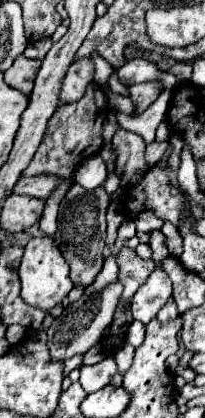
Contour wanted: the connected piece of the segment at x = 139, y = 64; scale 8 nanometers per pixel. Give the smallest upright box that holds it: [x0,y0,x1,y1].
[118,57,178,91]

